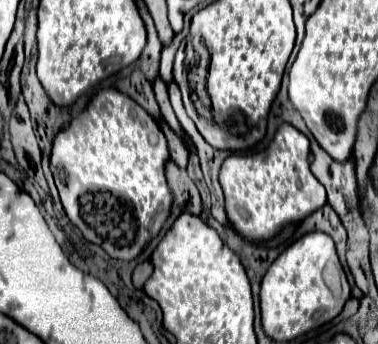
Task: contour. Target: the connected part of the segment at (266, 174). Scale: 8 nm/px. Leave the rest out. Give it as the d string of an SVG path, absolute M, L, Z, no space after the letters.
M282 123L272 139L272 143L263 151L250 152L246 154L233 153L224 159L218 179L224 189L224 199L226 199L226 217L232 229L242 235L248 241L270 241L276 237L286 225L290 223L300 223L304 217L326 205L326 191L322 183L312 175L310 163L308 163L308 153L310 153L310 141L304 133L300 133L296 127L290 123Z

